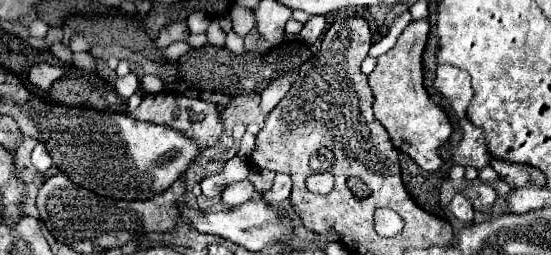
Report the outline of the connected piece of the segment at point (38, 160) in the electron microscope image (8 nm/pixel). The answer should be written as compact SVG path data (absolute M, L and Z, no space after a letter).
M39 142L37 146L35 146L35 150L31 152L31 162L33 162L33 166L35 166L35 170L39 172L39 174L45 174L49 168L51 168L51 156L47 154L47 150L45 150L45 146Z

